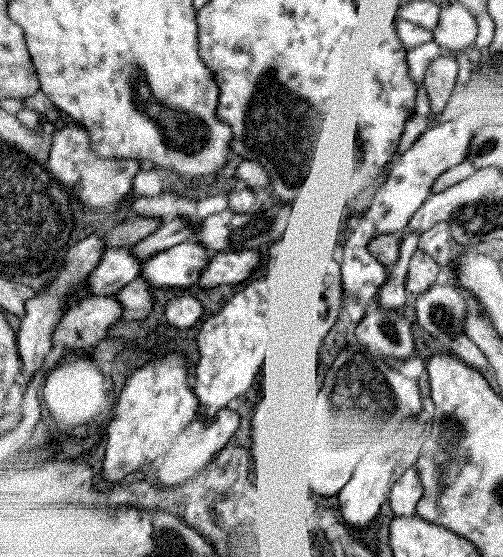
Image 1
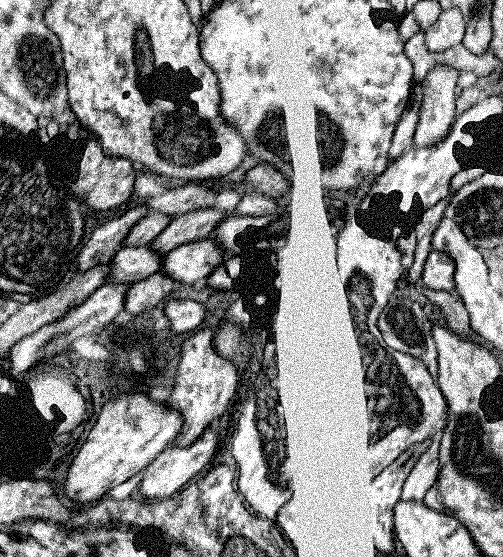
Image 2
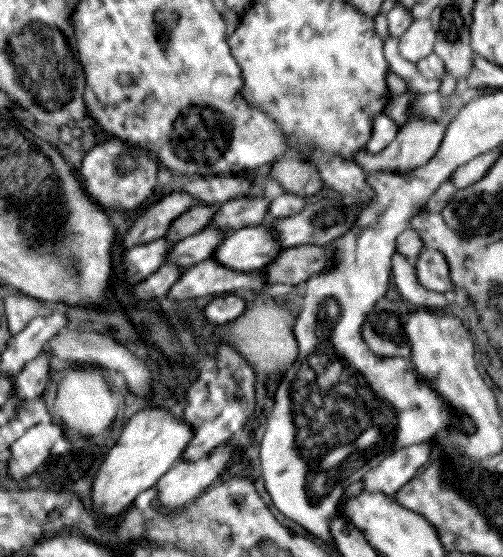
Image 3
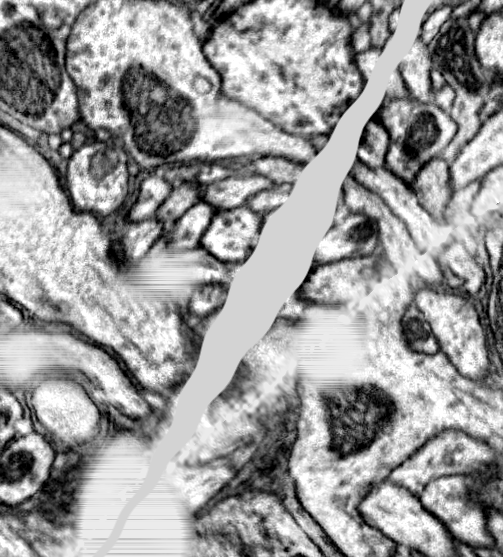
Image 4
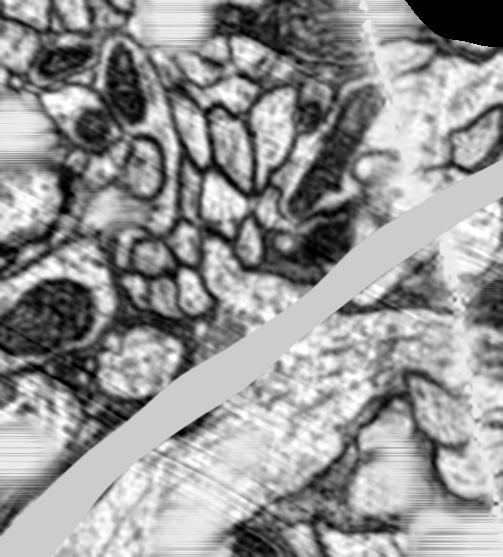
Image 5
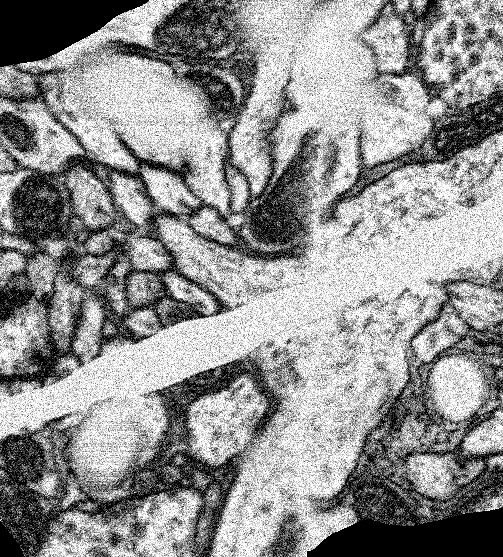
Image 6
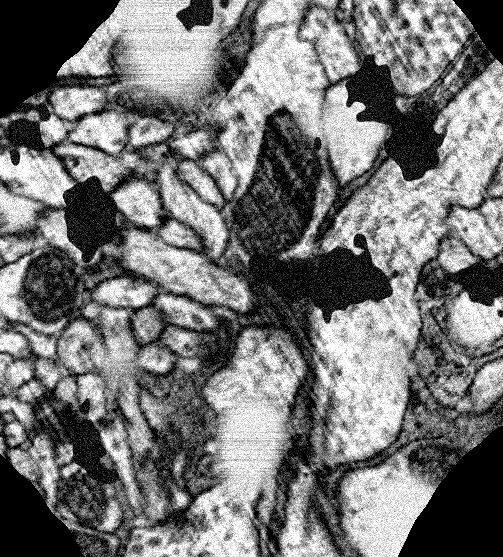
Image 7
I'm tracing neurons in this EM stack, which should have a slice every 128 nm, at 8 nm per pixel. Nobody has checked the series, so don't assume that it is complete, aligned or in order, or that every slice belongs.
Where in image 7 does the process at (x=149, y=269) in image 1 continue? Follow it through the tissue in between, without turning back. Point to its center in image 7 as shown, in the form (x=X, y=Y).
(x=138, y=202)

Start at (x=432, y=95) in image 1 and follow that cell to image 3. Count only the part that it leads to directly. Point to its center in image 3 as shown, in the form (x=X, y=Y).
(x=415, y=145)

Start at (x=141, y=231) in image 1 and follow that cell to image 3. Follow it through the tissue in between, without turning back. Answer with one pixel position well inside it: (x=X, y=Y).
(x=198, y=218)

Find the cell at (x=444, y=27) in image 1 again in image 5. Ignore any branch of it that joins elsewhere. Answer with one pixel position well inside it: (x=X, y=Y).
(x=82, y=115)

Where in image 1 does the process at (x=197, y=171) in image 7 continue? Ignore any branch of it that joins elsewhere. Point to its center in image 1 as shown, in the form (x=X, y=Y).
(x=137, y=302)

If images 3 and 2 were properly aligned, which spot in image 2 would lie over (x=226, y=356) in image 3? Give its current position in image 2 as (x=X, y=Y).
(x=195, y=360)

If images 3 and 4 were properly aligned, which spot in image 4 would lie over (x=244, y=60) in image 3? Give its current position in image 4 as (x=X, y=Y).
(x=220, y=59)

